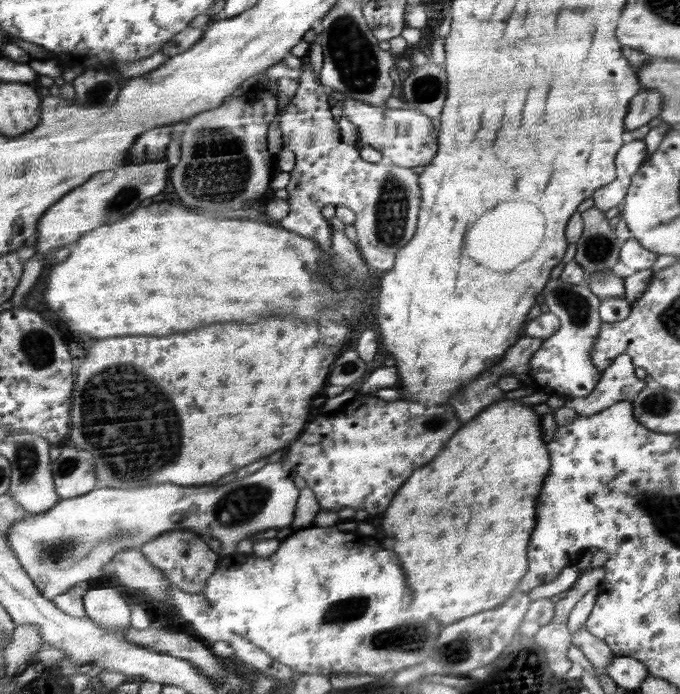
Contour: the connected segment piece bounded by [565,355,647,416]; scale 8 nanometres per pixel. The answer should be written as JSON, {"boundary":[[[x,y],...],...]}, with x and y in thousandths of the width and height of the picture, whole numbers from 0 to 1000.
{"boundary":[[[906,514],[904,523],[887,536],[881,552],[868,568],[853,573],[835,573],[831,584],[851,599],[871,599],[912,578],[929,579],[951,556],[951,548],[940,548],[934,533],[926,514]]]}

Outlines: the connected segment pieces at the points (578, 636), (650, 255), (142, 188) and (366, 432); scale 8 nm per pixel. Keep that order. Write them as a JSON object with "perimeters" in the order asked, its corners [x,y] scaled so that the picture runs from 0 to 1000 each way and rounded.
{"perimeters":[[[[857,902],[849,911],[843,911],[841,922],[856,939],[859,945],[868,951],[868,957],[879,971],[893,968],[893,963],[901,950],[897,932],[881,919],[871,916],[868,909]]],[[[926,341],[912,356],[910,378],[901,386],[901,393],[912,401],[921,401],[938,389],[956,388],[969,366],[947,357],[940,346]]],[[[235,233],[235,236],[191,236],[182,242],[165,245],[165,248],[147,248],[138,252],[126,265],[115,269],[103,280],[106,282],[96,282],[85,294],[81,294],[57,320],[57,343],[54,349],[54,363],[65,366],[65,372],[71,373],[68,366],[76,366],[94,354],[103,352],[115,352],[115,346],[121,346],[121,340],[126,334],[135,334],[141,329],[150,329],[156,323],[165,323],[188,308],[194,308],[197,303],[203,303],[209,297],[212,288],[226,285],[232,280],[238,280],[247,268],[247,256],[250,256],[250,236],[247,233]]],[[[559,576],[559,582],[524,588],[518,597],[496,594],[485,602],[479,597],[468,599],[453,611],[453,622],[429,640],[424,669],[435,686],[450,693],[474,735],[499,738],[515,729],[524,736],[553,741],[571,732],[612,671],[621,674],[629,669],[674,617],[676,608],[662,585],[618,588],[597,576]]]]}

